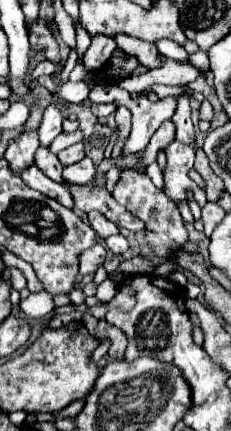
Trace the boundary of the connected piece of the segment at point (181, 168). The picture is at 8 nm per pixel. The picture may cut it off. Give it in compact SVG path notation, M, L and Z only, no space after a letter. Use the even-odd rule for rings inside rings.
M178 139L172 141L172 145L166 147L168 163L164 167L164 193L174 203L182 203L184 193L192 191L194 201L200 203L200 205L206 205L204 191L188 177L188 171L194 165L194 155L196 155L196 147L180 143Z

